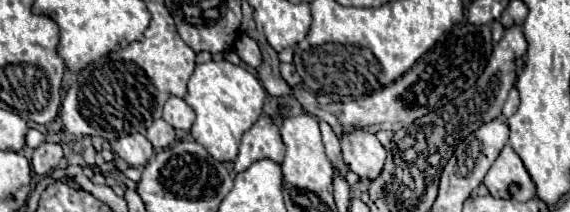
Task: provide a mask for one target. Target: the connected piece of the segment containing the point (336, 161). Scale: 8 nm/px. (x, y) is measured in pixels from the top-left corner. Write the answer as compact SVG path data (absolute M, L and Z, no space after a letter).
M319 122L319 128L321 128L321 134L323 134L323 144L325 144L325 154L327 158L331 160L331 164L339 170L339 174L345 178L347 176L347 166L343 164L343 158L341 158L341 150L339 150L339 142L337 142L337 136L335 132L331 130L331 126L327 122Z

